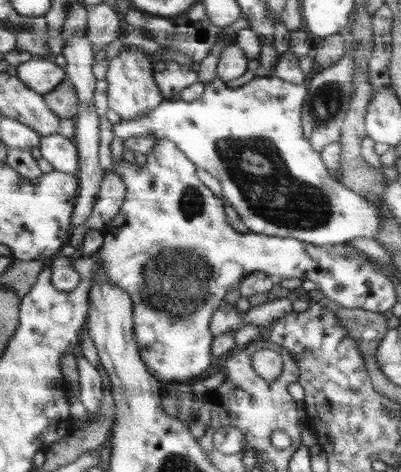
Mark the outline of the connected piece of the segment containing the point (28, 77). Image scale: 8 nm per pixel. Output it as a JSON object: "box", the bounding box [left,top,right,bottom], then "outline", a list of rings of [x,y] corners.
{"box":[17,56,66,95],"outline":[[[39,56],[32,57],[17,67],[17,79],[30,90],[44,95],[66,79],[66,73],[54,60]]]}

